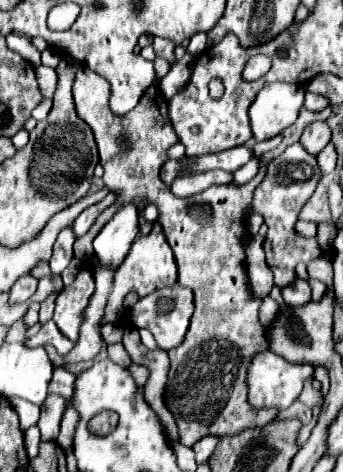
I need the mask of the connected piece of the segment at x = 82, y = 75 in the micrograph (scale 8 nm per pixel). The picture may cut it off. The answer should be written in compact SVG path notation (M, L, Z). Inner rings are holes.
M86 66L78 68L72 94L78 116L96 136L100 164L104 168L102 180L108 190L116 194L116 202L106 208L88 232L75 241L74 256L82 261L93 256L94 238L118 212L120 204L154 204L160 212L158 222L174 250L180 270L180 286L192 288L194 292L196 310L184 342L172 350L164 392L164 402L178 424L180 442L184 446L194 446L204 436L236 436L248 428L266 426L278 412L252 410L246 404L244 374L252 354L260 352L262 324L258 322L258 308L262 300L248 298L248 290L244 290L244 230L236 226L236 222L246 222L244 210L248 208L248 202L252 202L254 188L264 176L266 162L260 162L258 176L248 184L212 186L196 196L178 198L160 178L160 168L166 162L166 150L176 144L178 138L168 122L168 102L156 84L150 86L138 106L124 116L116 116L110 110L110 82L104 82L100 74L88 70Z

